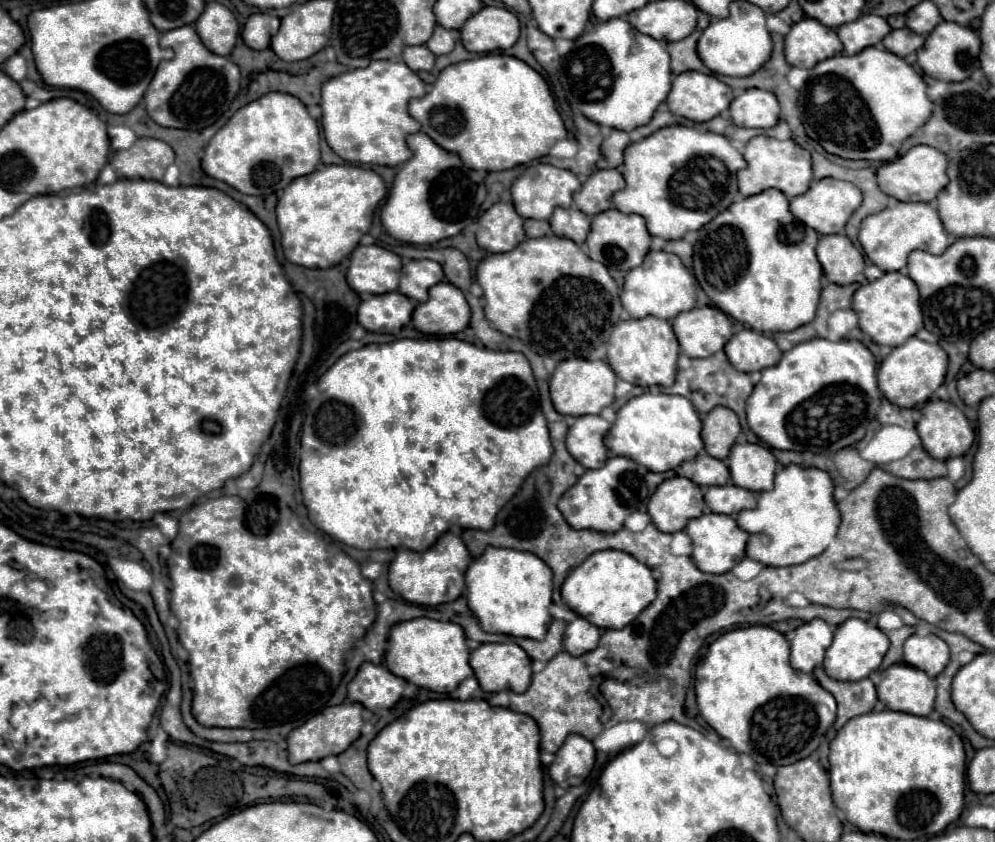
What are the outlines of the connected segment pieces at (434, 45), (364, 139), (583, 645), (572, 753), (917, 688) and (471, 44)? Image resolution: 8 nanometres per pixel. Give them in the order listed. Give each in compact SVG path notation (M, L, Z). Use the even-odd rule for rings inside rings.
M437 25L433 37L431 37L425 45L429 47L429 51L431 51L433 55L445 55L445 53L451 53L451 51L453 51L455 39L453 39L453 35L451 35L445 27Z
M371 61L365 69L337 75L323 83L321 95L325 139L341 159L397 167L413 157L407 137L421 125L409 115L407 103L425 95L425 83L403 61Z
M577 617L575 621L567 623L565 635L563 635L563 647L573 657L579 657L587 651L593 651L599 643L601 631L595 625L589 625L583 617Z
M569 735L555 753L549 777L563 789L581 785L595 765L595 747L581 735Z
M897 663L881 673L877 695L891 711L925 717L934 708L935 679L907 663Z
M483 7L461 29L467 51L491 53L513 47L519 39L519 19L505 7Z

